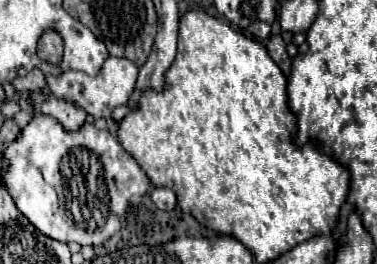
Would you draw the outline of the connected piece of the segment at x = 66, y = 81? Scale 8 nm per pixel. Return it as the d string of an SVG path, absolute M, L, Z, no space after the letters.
M108 56L102 70L94 78L86 76L84 72L64 72L62 76L56 76L56 78L48 76L46 82L58 100L70 102L70 104L86 110L86 114L90 114L94 118L108 120L112 116L114 108L124 106L130 100L130 94L134 92L134 86L136 86L136 78L138 78L138 68L128 58Z

